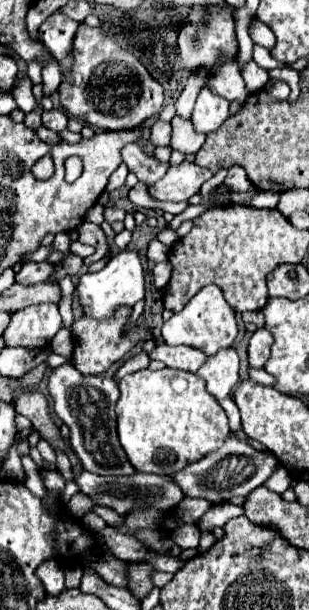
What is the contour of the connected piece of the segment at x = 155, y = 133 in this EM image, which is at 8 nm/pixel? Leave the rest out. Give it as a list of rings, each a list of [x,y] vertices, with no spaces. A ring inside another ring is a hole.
[[[156,121],[152,125],[152,135],[150,135],[152,143],[156,147],[168,147],[170,145],[170,123],[164,121]]]

